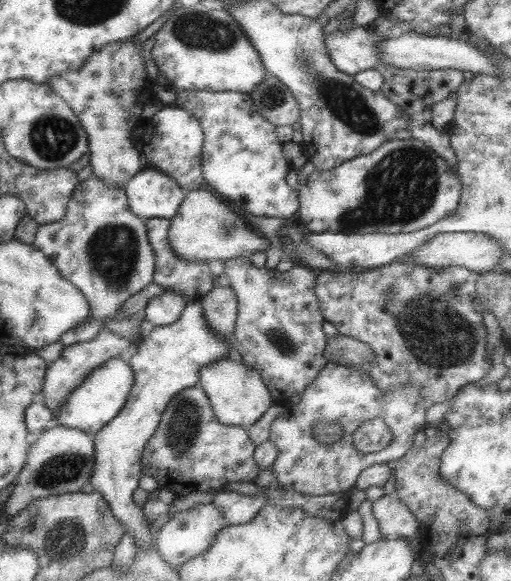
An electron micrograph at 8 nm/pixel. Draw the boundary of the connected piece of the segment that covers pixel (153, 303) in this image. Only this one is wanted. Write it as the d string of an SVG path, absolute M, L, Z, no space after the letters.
M166 291L158 297L153 297L141 312L141 318L146 323L146 328L162 327L178 319L187 298L184 296Z

